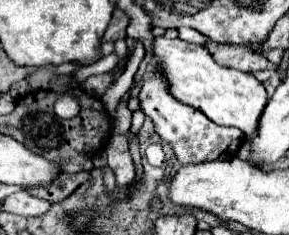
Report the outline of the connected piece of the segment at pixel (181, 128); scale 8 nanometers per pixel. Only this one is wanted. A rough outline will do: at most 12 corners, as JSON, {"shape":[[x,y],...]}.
{"shape":[[158,73],[140,107],[182,163],[224,161],[244,133],[174,101]]}

